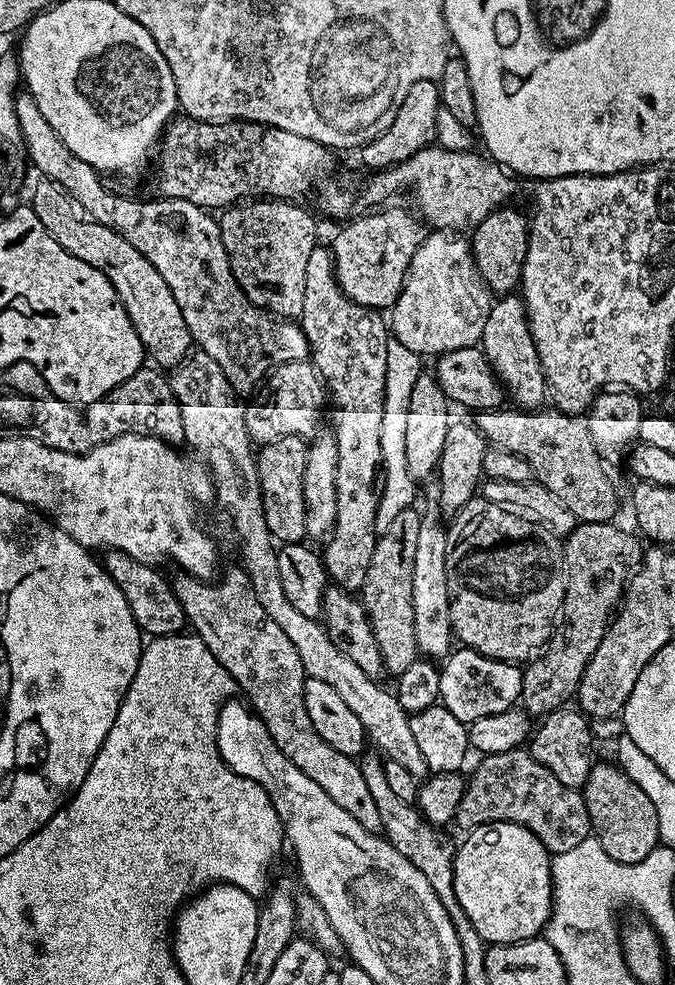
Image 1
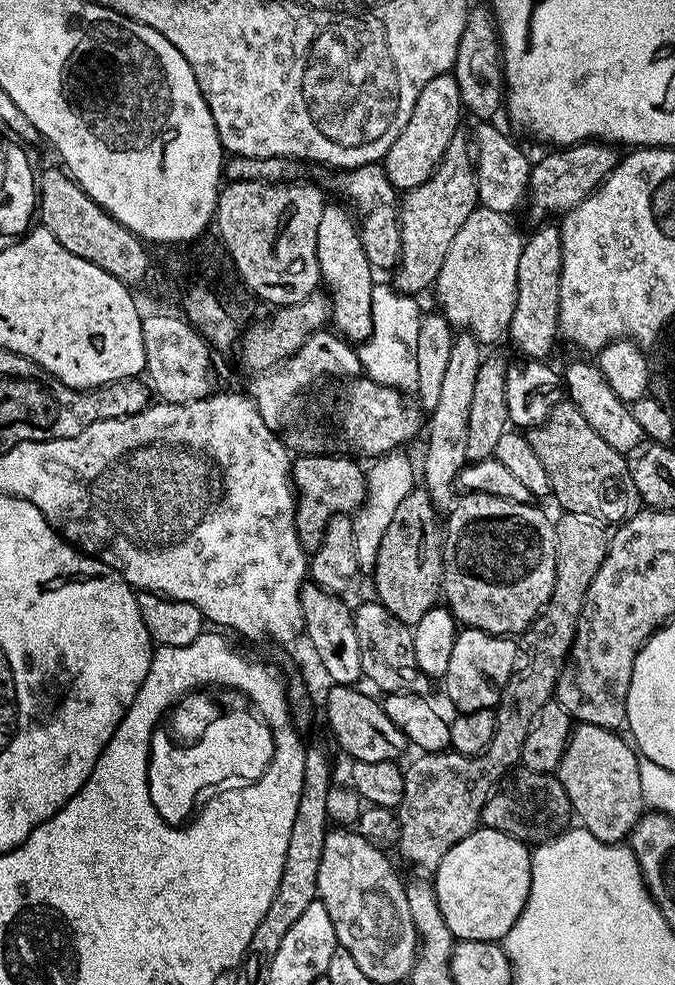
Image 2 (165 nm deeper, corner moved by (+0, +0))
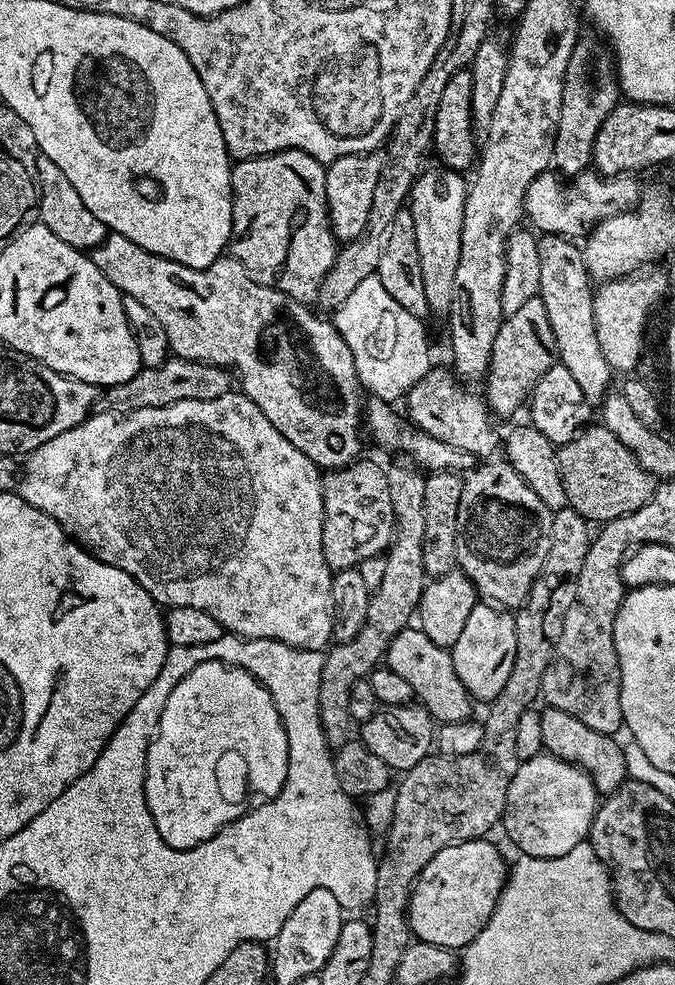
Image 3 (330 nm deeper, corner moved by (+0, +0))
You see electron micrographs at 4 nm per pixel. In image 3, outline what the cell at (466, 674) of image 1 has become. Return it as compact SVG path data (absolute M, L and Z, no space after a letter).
M491 602L476 603L474 610L470 610L470 618L466 618L462 635L450 649L454 671L462 680L462 686L466 686L472 695L473 701L491 702L498 698L502 686L506 686L506 678L510 678L517 646L515 615Z

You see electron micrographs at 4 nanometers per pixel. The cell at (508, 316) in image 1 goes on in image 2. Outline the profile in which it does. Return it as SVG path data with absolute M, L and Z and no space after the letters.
M544 222L531 237L525 239L522 255L518 260L518 282L514 315L508 326L508 340L525 359L547 359L558 341L561 296L562 238L555 223Z

